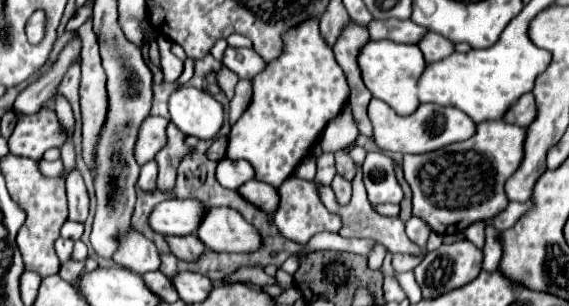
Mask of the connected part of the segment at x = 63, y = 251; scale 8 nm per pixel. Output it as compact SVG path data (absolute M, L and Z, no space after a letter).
M59 237L59 239L55 241L55 251L57 251L57 256L61 263L71 259L73 247L74 241L71 241L71 239L63 239L63 237Z

